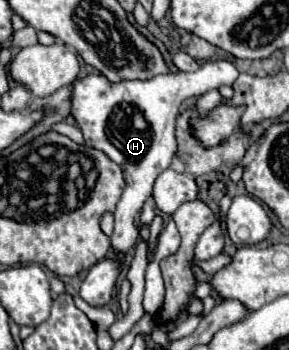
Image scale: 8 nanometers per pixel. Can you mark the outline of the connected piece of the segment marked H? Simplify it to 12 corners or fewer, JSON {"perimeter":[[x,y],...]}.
{"perimeter":[[229,60],[195,72],[73,82],[87,146],[123,168],[111,246],[175,156],[183,100],[233,86]]}

